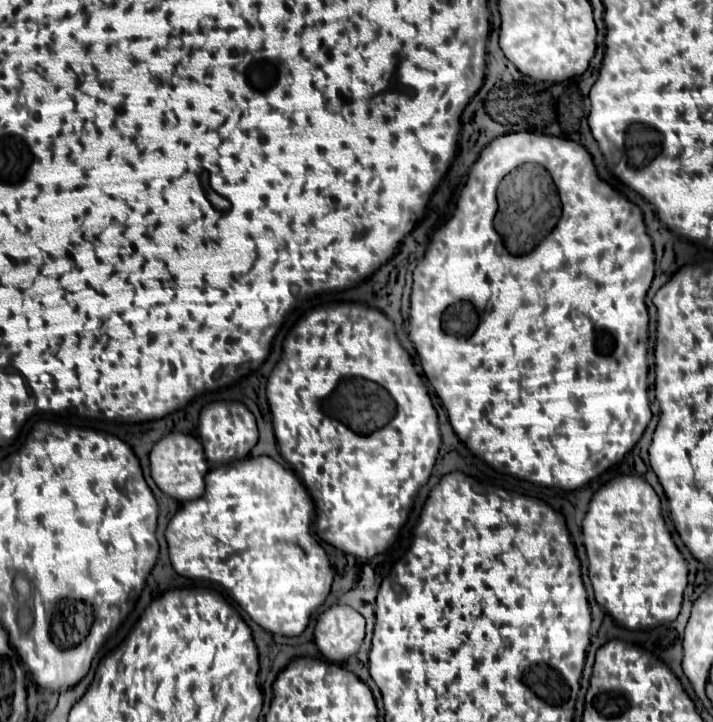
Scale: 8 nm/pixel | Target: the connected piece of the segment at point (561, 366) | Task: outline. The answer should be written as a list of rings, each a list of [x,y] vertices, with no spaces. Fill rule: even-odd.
[[[512,132],[512,134],[502,134],[500,138],[494,138],[482,152],[480,158],[474,162],[474,166],[468,172],[468,180],[458,196],[456,202],[456,212],[454,216],[434,232],[430,246],[422,258],[422,262],[414,270],[414,284],[412,284],[412,296],[410,296],[410,320],[408,320],[408,336],[420,356],[422,370],[436,390],[438,398],[442,400],[448,420],[458,434],[458,438],[480,458],[484,458],[492,468],[504,474],[512,474],[518,478],[524,478],[534,484],[542,486],[552,486],[552,488],[562,488],[562,490],[576,490],[588,484],[592,478],[596,478],[600,472],[604,472],[608,466],[616,464],[618,460],[624,458],[628,450],[640,440],[642,432],[646,430],[652,412],[650,412],[650,402],[648,402],[648,362],[646,362],[646,340],[648,340],[648,310],[644,304],[646,292],[652,284],[654,278],[654,250],[652,250],[652,240],[646,234],[646,226],[642,220],[642,212],[636,204],[632,204],[624,194],[616,192],[610,184],[598,178],[594,160],[590,152],[580,146],[578,142],[566,140],[566,138],[556,138],[548,134],[536,134],[536,132]],[[524,162],[536,162],[544,166],[550,174],[552,180],[556,182],[556,188],[560,190],[560,202],[564,206],[562,218],[556,224],[556,230],[540,242],[532,254],[524,254],[524,258],[512,258],[508,250],[504,250],[504,242],[500,242],[500,236],[496,230],[492,230],[492,214],[496,214],[496,186],[500,184],[500,178],[508,174],[508,170],[514,170],[516,166]],[[459,301],[471,302],[480,310],[480,326],[476,328],[476,334],[468,338],[468,342],[460,342],[458,336],[452,336],[442,328],[442,312],[446,306],[450,306]],[[596,332],[616,332],[616,348],[612,354],[602,356],[596,352]]]

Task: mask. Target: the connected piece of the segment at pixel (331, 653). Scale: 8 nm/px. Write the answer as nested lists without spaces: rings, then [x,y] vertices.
[[[334,604],[318,616],[314,640],[324,658],[330,662],[344,662],[360,650],[364,618],[352,606]]]

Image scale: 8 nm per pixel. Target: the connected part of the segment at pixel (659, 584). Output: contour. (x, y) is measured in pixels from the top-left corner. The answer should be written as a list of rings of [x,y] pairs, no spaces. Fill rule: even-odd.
[[[616,476],[590,500],[582,536],[596,602],[624,628],[636,630],[672,622],[688,584],[688,564],[676,548],[660,510],[660,498],[640,476]]]

